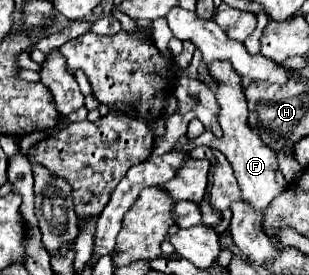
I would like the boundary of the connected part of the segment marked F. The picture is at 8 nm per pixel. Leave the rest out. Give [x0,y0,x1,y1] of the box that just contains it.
[199,62,287,212]

